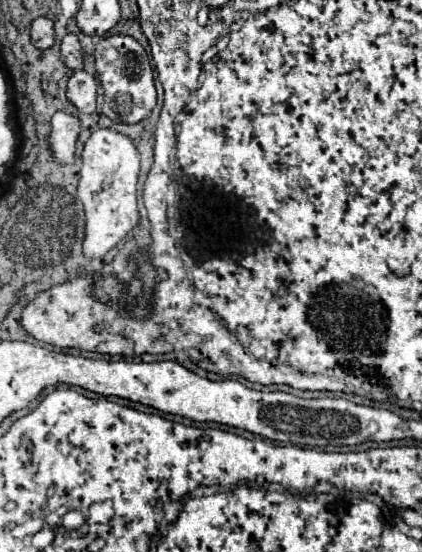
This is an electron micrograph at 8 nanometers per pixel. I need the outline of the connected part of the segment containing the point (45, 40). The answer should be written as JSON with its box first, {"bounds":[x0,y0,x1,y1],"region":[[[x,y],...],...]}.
{"bounds":[31,17,53,49],"region":[[[37,17],[31,23],[31,43],[39,49],[47,49],[53,45],[53,21],[47,17]]]}

